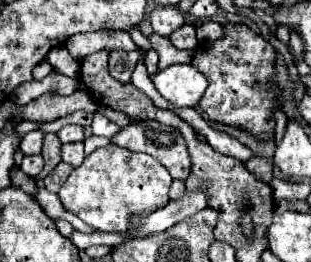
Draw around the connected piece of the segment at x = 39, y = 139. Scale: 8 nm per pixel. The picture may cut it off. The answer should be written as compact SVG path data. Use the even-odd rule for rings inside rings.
M35 130L35 132L29 132L21 138L21 144L19 148L23 150L23 154L39 154L41 152L41 144L43 144L43 134L41 130Z

